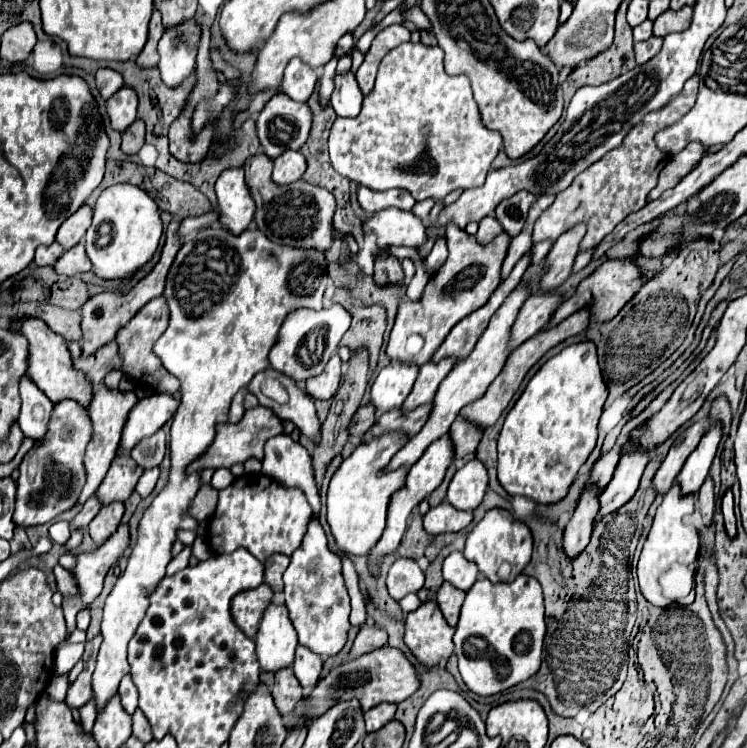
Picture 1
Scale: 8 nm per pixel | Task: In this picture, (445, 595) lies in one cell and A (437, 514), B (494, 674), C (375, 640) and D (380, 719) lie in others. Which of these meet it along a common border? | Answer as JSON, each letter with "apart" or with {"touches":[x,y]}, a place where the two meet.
{"A":"apart","B":{"touches":[460,609]},"C":"apart","D":"apart"}

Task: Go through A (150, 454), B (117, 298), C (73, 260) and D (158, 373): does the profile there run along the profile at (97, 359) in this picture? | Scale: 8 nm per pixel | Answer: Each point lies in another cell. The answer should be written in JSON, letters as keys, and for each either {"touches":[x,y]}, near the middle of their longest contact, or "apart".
{"A":"apart","B":{"touches":[98,348]},"C":"apart","D":{"touches":[119,353]}}

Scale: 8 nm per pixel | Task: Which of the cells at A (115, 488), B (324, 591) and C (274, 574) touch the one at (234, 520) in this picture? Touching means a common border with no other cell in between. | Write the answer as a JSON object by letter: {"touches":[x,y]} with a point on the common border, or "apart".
{"A":"apart","B":{"touches":[302,537]},"C":{"touches":[276,553]}}

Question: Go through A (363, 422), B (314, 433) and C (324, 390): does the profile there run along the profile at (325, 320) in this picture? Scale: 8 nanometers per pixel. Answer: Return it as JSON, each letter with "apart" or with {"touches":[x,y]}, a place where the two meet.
{"A":"apart","B":{"touches":[282,373]},"C":{"touches":[322,369]}}

